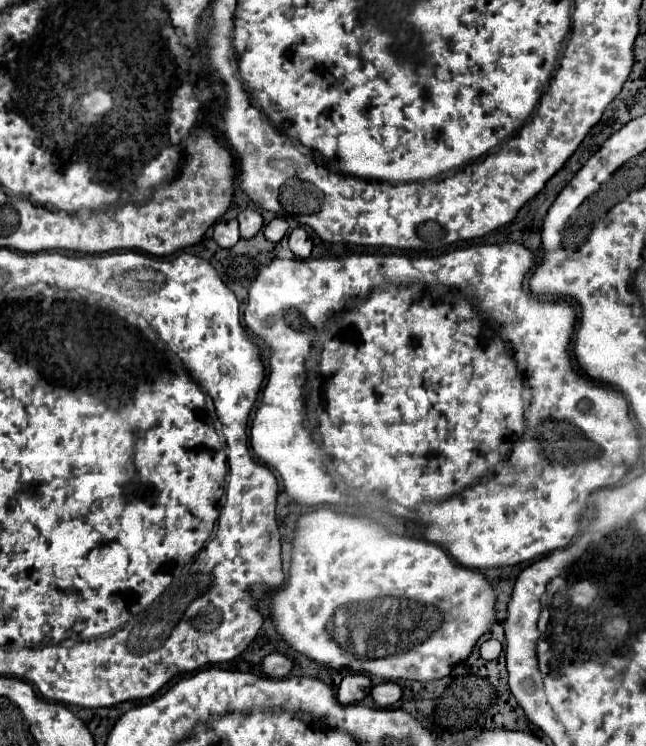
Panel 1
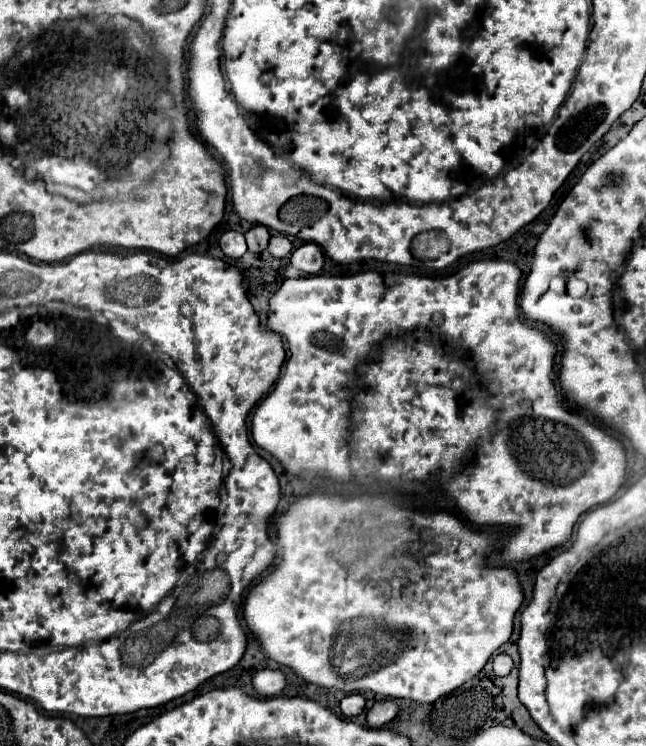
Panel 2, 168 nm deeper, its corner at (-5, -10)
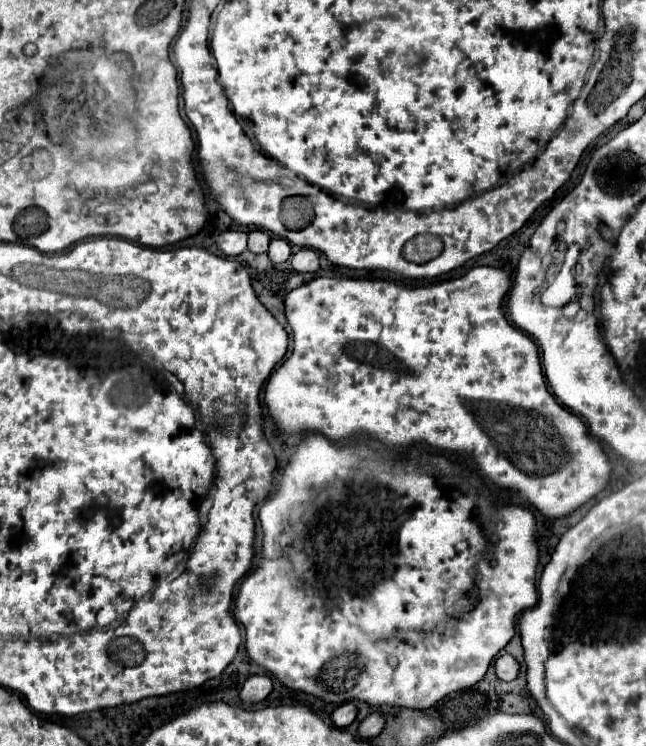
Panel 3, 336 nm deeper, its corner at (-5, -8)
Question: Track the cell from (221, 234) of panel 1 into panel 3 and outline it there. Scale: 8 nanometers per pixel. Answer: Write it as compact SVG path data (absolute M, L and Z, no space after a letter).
M228 230L222 232L216 240L218 248L226 254L226 256L238 256L246 250L246 232L240 230Z

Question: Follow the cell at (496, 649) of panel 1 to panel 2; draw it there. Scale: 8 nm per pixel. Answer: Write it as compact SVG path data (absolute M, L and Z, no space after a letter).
M498 654L498 656L494 658L492 668L494 668L494 672L496 672L498 676L506 676L506 674L512 670L512 658L510 658L508 654Z

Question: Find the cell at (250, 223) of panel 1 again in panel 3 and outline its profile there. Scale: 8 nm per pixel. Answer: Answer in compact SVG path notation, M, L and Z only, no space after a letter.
M254 230L248 234L248 250L254 254L264 254L268 250L270 244L270 236L262 230Z

